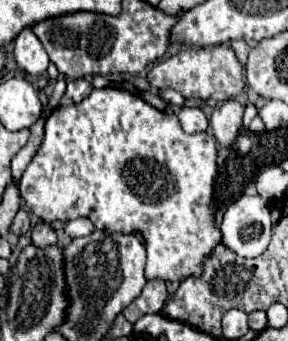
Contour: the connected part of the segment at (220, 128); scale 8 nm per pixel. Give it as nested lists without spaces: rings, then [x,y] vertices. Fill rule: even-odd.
[[[229,99],[215,107],[209,119],[209,127],[219,145],[231,147],[235,143],[235,139],[241,133],[241,119],[243,119],[243,105],[235,99]]]

